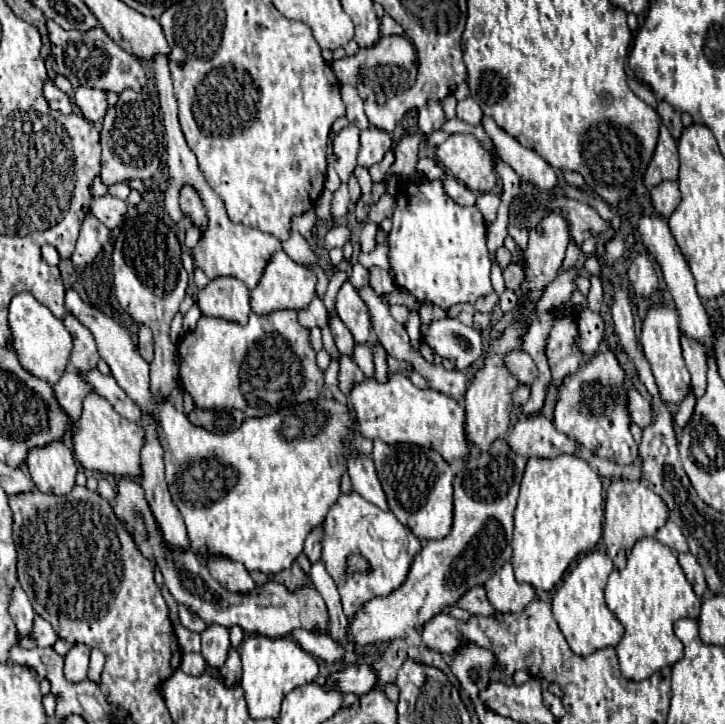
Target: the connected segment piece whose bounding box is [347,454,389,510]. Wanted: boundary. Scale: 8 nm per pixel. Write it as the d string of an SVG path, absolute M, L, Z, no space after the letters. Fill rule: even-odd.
M361 454L361 456L349 458L349 468L347 470L349 470L351 482L353 482L353 490L357 494L361 494L367 502L375 504L377 508L389 510L389 504L387 504L385 492L381 488L381 482L377 478L375 464L373 464L371 456Z

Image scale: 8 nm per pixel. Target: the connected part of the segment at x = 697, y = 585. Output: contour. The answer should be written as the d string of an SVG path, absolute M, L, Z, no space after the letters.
M689 552L687 554L679 554L679 564L681 564L681 568L683 568L689 584L693 586L695 594L703 596L705 590L707 590L707 586L705 586L705 578L703 578L703 568L699 566L697 558L693 554L689 554Z

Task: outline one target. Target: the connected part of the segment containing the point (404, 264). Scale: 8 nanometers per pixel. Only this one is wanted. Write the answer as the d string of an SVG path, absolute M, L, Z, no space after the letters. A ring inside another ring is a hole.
M425 180L421 184L405 184L397 194L397 208L393 212L393 228L389 232L389 262L395 282L411 292L419 302L431 302L443 310L459 302L475 304L479 298L493 292L491 262L487 256L487 226L481 212L465 208L449 200L439 180Z

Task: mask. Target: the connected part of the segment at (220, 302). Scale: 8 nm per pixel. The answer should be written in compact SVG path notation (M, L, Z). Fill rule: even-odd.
M221 276L211 280L197 296L197 304L205 316L221 318L235 324L247 324L249 308L249 288L241 280Z

